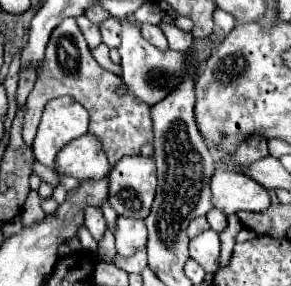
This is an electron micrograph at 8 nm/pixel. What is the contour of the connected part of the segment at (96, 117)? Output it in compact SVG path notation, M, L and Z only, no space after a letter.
M64 19L50 35L50 41L46 47L46 57L42 61L38 79L24 105L24 127L22 127L24 143L28 147L32 147L36 129L38 129L38 121L40 121L46 101L62 97L62 95L70 95L88 111L88 115L90 115L88 133L92 133L92 135L96 135L96 139L100 139L110 165L114 165L122 155L138 155L140 147L144 143L152 143L150 109L144 103L140 103L138 99L118 97L116 95L118 83L120 83L120 79L114 73L102 69L96 63L96 59L90 55L84 35L80 33L76 21Z

